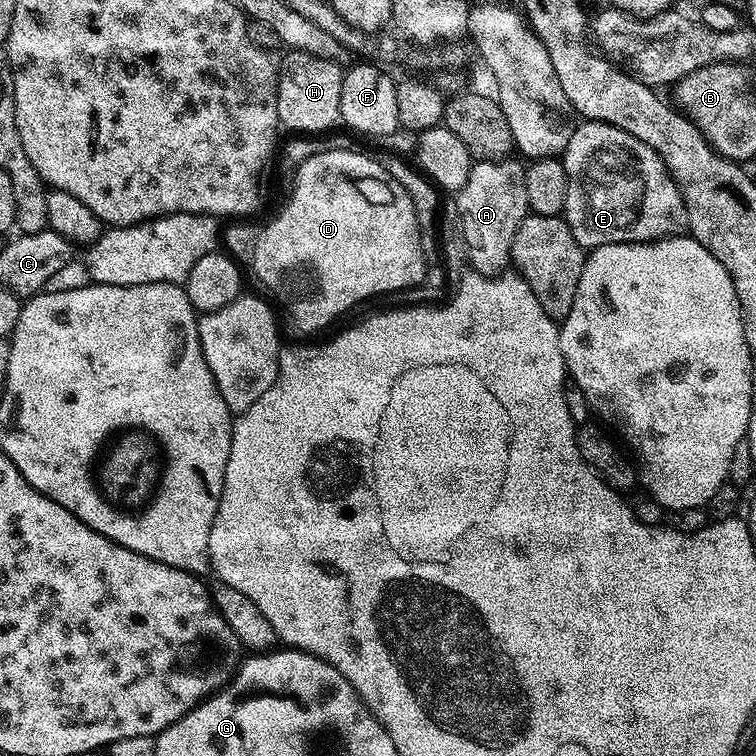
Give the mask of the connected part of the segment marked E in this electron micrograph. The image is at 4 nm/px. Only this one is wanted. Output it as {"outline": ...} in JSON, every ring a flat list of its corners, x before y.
{"outline":[[597,120,577,123,562,159,566,170,566,178,568,179,566,182,566,206,562,218,570,226,574,238,581,248,591,250,607,244,642,244,669,236,683,236,688,232,688,215,686,214,686,206,680,193,680,187,672,181,672,175,666,170,659,154,654,150,650,150,650,146,646,146,646,142,638,142,638,138,634,138,634,134,626,134,626,130,618,130,618,126,610,126]]}

